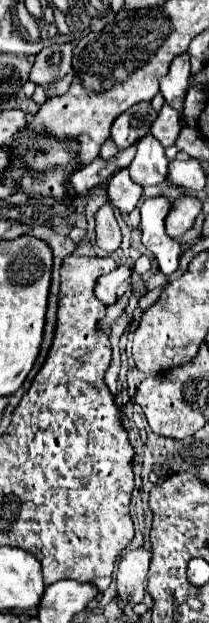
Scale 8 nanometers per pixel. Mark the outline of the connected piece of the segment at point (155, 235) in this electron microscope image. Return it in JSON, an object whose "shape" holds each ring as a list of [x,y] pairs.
{"shape":[[[166,197],[146,199],[140,207],[142,243],[156,257],[158,269],[164,275],[170,275],[178,269],[178,261],[182,255],[182,245],[172,237],[168,237],[168,233],[164,229],[164,219],[166,219],[168,211],[170,211],[170,203]]]}

